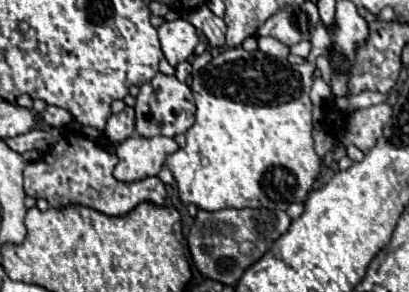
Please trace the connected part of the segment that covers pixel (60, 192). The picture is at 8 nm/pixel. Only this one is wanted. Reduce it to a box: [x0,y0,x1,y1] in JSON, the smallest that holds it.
[24,133,166,217]

